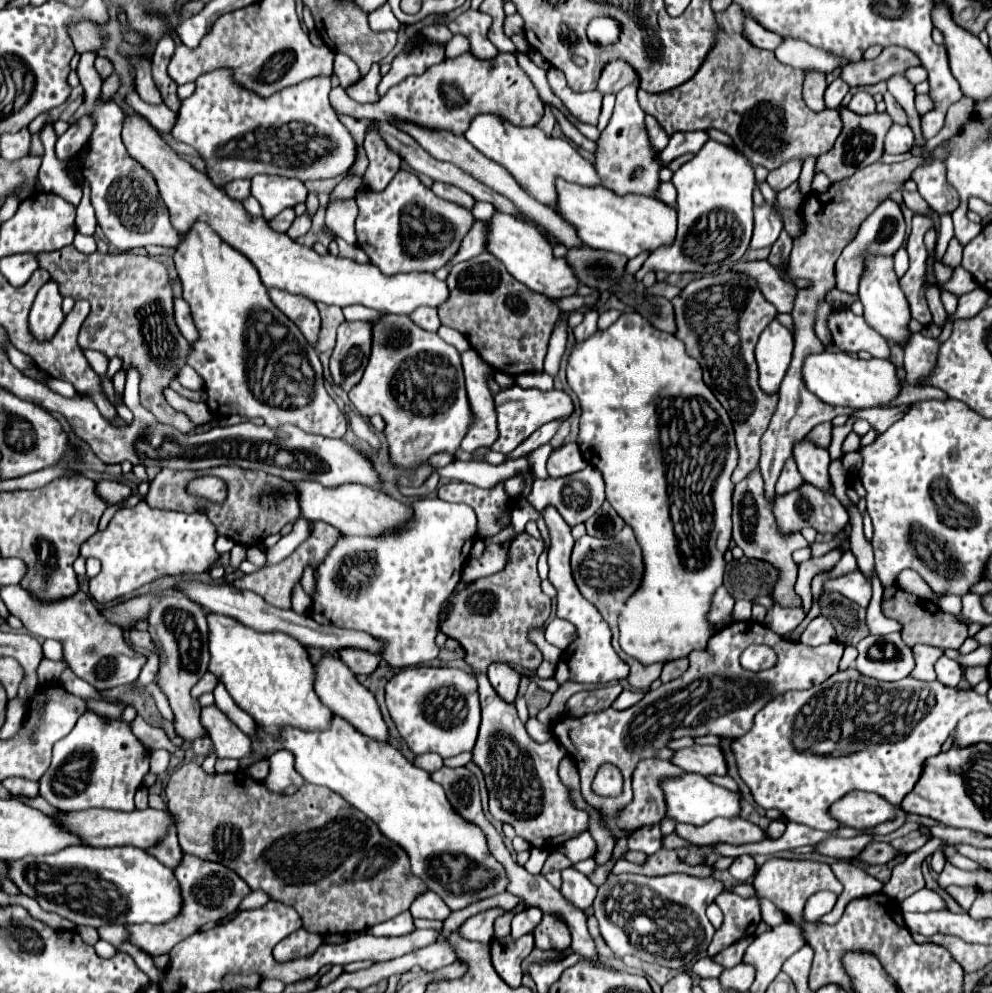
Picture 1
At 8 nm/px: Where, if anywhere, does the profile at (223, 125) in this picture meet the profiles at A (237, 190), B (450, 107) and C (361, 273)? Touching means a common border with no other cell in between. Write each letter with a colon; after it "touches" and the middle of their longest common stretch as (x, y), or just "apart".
A: touches (236, 179)
B: touches (330, 102)
C: touches (212, 181)

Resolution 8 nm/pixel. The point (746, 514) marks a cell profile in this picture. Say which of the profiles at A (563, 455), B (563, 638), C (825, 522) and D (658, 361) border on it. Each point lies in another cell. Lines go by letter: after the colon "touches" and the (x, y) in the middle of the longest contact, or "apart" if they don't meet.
A: apart
B: apart
C: touches (776, 524)
D: touches (731, 512)

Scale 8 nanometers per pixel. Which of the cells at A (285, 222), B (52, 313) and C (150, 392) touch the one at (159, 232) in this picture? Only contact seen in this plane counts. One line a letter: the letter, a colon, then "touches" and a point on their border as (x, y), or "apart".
A: apart
B: apart
C: touches (124, 251)

